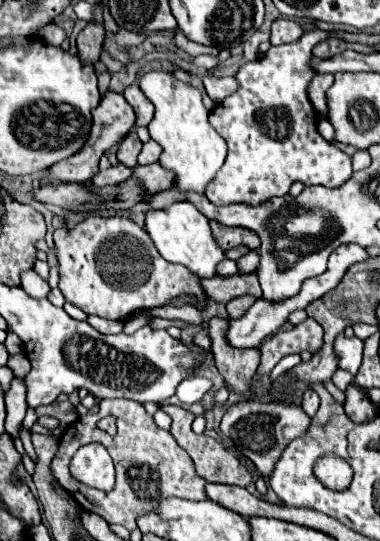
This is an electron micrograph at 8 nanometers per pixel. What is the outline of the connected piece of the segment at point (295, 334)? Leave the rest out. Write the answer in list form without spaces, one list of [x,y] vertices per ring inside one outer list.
[[[308,317],[306,321],[298,323],[296,327],[288,329],[288,331],[278,331],[276,335],[268,337],[260,345],[262,361],[258,365],[256,375],[258,377],[268,375],[274,369],[274,365],[290,353],[302,353],[302,351],[316,353],[316,351],[320,351],[322,335],[324,335],[324,331],[322,331],[320,323],[316,323],[312,317]]]

